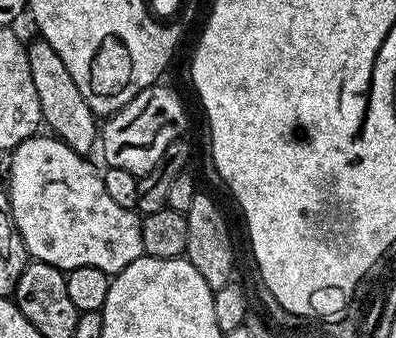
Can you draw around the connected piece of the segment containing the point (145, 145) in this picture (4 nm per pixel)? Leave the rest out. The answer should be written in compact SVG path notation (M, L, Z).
M162 85L144 88L132 100L128 100L124 108L109 115L101 123L100 150L102 146L102 158L107 167L124 168L135 176L147 174L152 172L152 168L156 168L156 160L164 156L164 148L168 148L172 140L183 137L186 106L178 99L176 91Z

